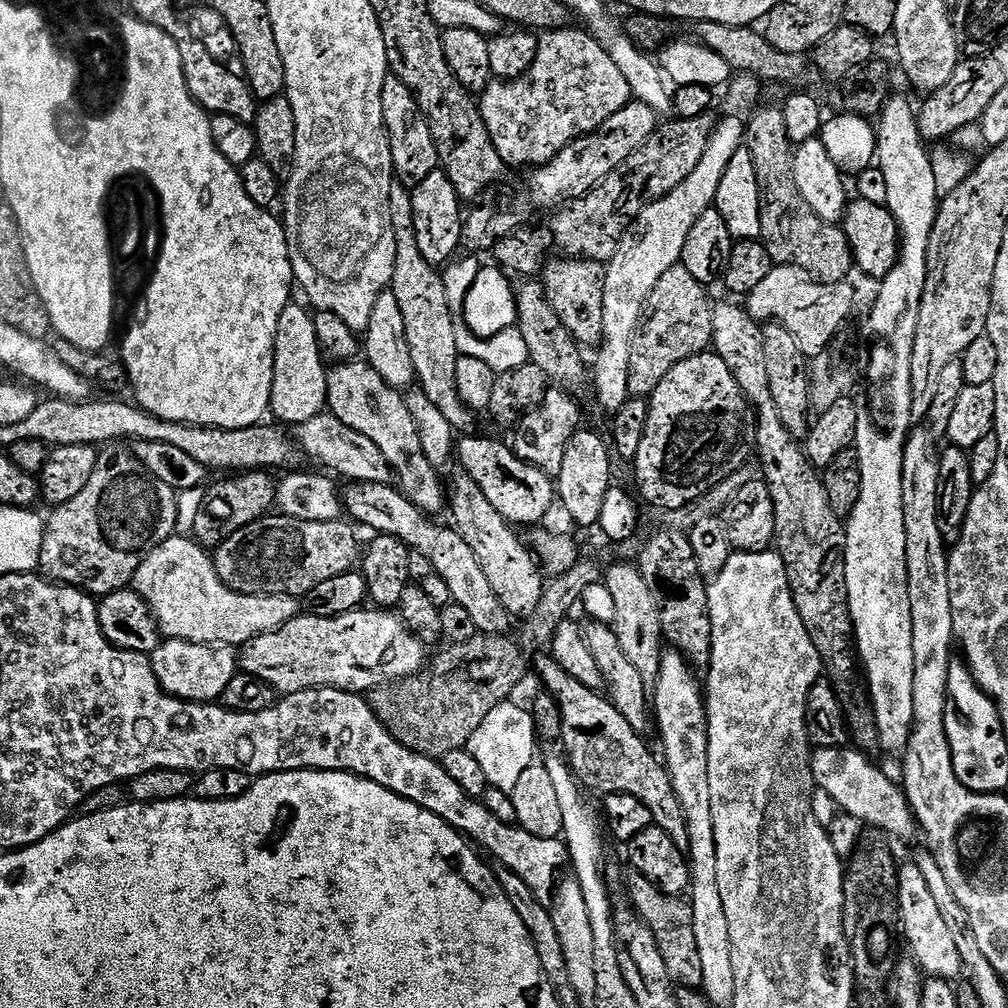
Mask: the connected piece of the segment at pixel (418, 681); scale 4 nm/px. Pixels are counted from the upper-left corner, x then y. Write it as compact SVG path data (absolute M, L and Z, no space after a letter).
M478 632L468 643L445 647L434 660L431 668L392 684L384 684L367 693L368 704L375 716L391 731L391 736L407 748L413 748L432 759L443 759L449 752L463 750L484 718L495 706L505 703L523 680L530 660L519 644L503 633Z

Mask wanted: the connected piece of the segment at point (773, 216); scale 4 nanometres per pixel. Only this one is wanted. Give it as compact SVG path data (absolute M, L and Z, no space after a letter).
M777 108L755 111L746 124L746 152L754 162L760 183L762 230L760 240L766 246L773 265L789 264L801 268L820 284L842 284L854 272L852 247L840 224L828 224L802 198L794 182L794 145L787 136L786 118Z

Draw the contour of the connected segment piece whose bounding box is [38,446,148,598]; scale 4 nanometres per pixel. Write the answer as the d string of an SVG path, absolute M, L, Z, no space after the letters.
M104 446L99 449L94 466L94 474L90 474L90 482L70 502L53 507L47 513L40 551L39 575L53 584L63 584L70 588L79 588L93 598L109 596L112 592L129 587L136 576L138 566L146 562L146 550L142 548L142 558L138 554L120 554L112 552L104 542L104 530L100 524L100 514L104 504L100 502L102 490L120 474L136 470L136 464L142 462L132 453L128 446Z

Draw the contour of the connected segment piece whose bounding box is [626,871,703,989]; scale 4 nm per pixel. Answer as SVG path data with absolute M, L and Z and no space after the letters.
M633 871L631 875L627 895L632 907L644 917L650 930L654 930L654 938L658 942L658 950L662 950L662 958L666 958L666 970L670 970L670 978L681 988L699 989L703 982L701 955L698 954L697 939L694 938L691 903L679 896L667 896L664 892L659 892L640 872Z

